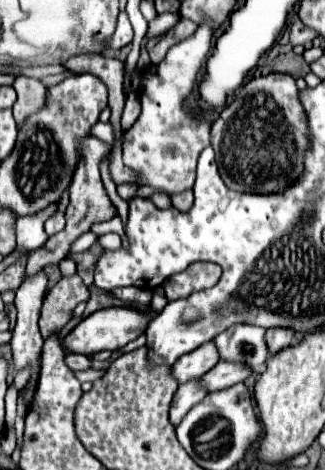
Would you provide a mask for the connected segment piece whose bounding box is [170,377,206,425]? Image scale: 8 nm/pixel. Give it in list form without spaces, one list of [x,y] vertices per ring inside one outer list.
[[[200,377],[194,381],[186,381],[186,385],[178,387],[172,407],[170,407],[172,425],[178,425],[182,421],[182,417],[190,411],[190,407],[200,403],[202,397],[206,397],[206,389],[202,389],[202,385],[198,385],[198,381],[200,381]]]

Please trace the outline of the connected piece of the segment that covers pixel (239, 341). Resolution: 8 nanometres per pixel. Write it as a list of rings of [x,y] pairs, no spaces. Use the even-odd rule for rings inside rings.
[[[232,325],[226,333],[220,333],[214,343],[222,359],[258,367],[268,359],[264,333],[266,329],[258,325]]]

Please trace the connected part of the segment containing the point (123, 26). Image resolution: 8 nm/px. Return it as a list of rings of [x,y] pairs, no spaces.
[[[120,13],[116,31],[114,31],[112,39],[110,39],[110,47],[112,47],[112,49],[122,49],[122,47],[126,47],[128,43],[132,43],[132,39],[134,39],[134,31],[132,31],[132,25],[130,25],[130,21],[128,21],[128,15],[126,15],[126,13]]]

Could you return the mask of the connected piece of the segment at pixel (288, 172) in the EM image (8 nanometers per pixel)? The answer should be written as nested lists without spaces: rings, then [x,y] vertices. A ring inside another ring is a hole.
[[[270,73],[254,77],[236,91],[234,101],[224,107],[220,119],[212,125],[212,149],[216,151],[216,163],[224,183],[242,193],[274,193],[292,185],[304,169],[304,149],[308,145],[306,115],[298,101],[298,87],[286,73]]]

